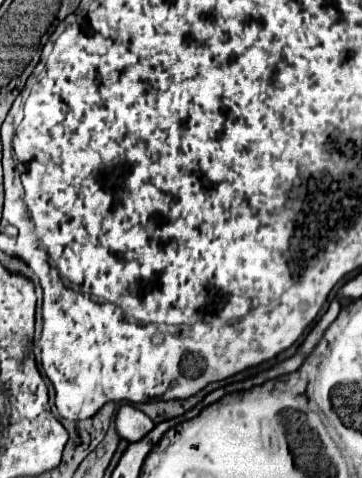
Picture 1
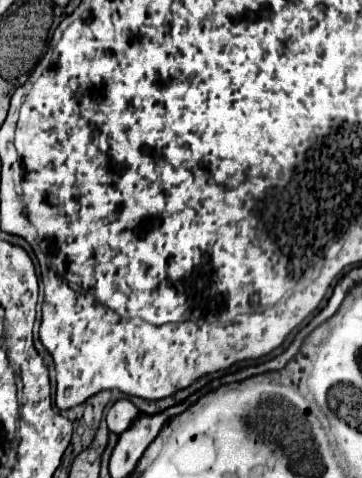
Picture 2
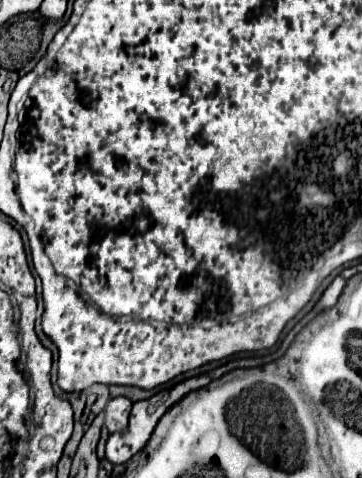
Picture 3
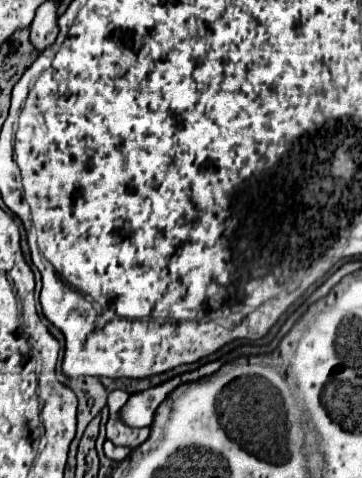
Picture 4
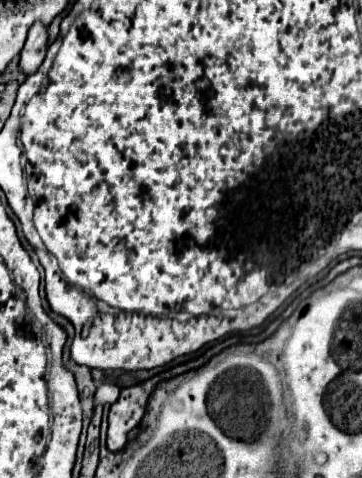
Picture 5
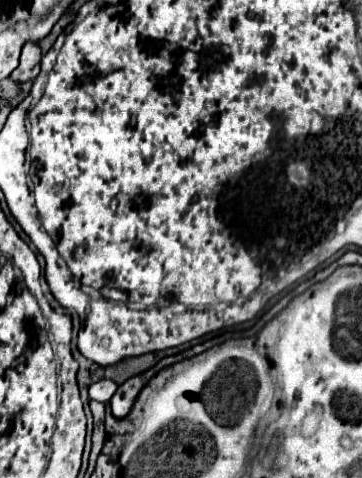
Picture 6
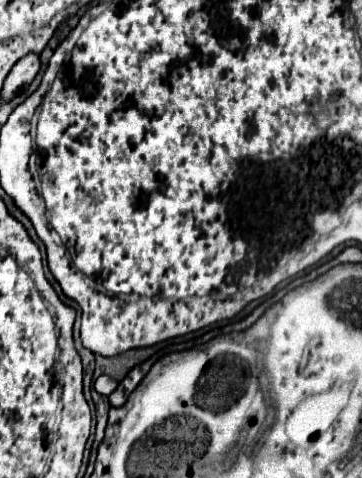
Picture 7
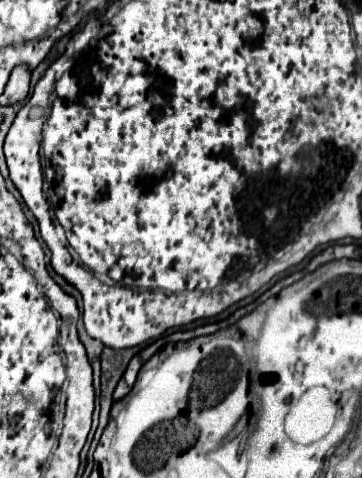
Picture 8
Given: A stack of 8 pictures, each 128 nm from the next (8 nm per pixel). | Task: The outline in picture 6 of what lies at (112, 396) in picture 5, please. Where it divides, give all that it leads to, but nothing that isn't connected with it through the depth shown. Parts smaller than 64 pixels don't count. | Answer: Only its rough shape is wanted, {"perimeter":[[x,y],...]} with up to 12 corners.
{"perimeter":[[100,380],[90,386],[90,400],[110,402],[116,382]]}

